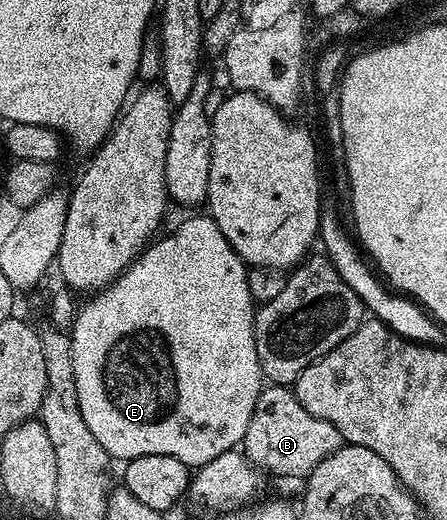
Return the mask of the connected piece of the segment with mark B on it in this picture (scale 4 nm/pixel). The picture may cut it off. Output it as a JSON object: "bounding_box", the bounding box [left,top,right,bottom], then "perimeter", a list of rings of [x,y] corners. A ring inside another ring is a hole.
{"bounding_box":[241,386,345,478],"perimeter":[[[267,386],[257,398],[257,406],[253,406],[253,418],[249,418],[249,430],[245,430],[245,438],[241,445],[241,451],[250,464],[264,473],[272,472],[275,476],[299,476],[305,478],[314,470],[329,454],[333,454],[338,448],[343,447],[345,441],[343,435],[325,418],[317,418],[297,402],[294,391],[287,386]]]}

